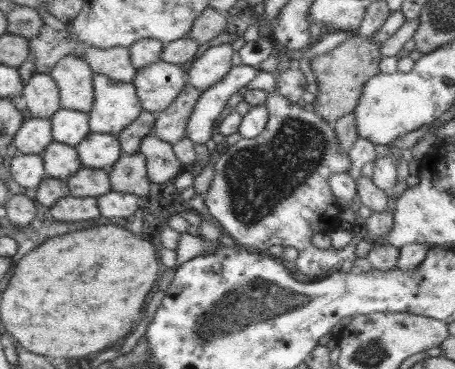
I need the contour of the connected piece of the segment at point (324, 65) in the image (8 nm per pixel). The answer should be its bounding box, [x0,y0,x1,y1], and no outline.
[310,35,382,123]

